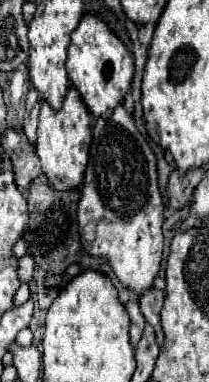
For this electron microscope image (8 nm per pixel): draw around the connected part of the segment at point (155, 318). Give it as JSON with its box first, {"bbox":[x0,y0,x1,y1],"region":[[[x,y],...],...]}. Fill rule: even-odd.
{"bbox":[139,289,165,349],"region":[[[149,289],[149,293],[145,291],[141,297],[139,297],[139,305],[141,305],[141,311],[147,319],[147,323],[153,325],[153,329],[157,331],[157,345],[159,349],[163,349],[163,343],[165,343],[165,335],[161,331],[161,325],[159,325],[159,311],[163,307],[163,299],[165,299],[165,291],[163,289]]]}

